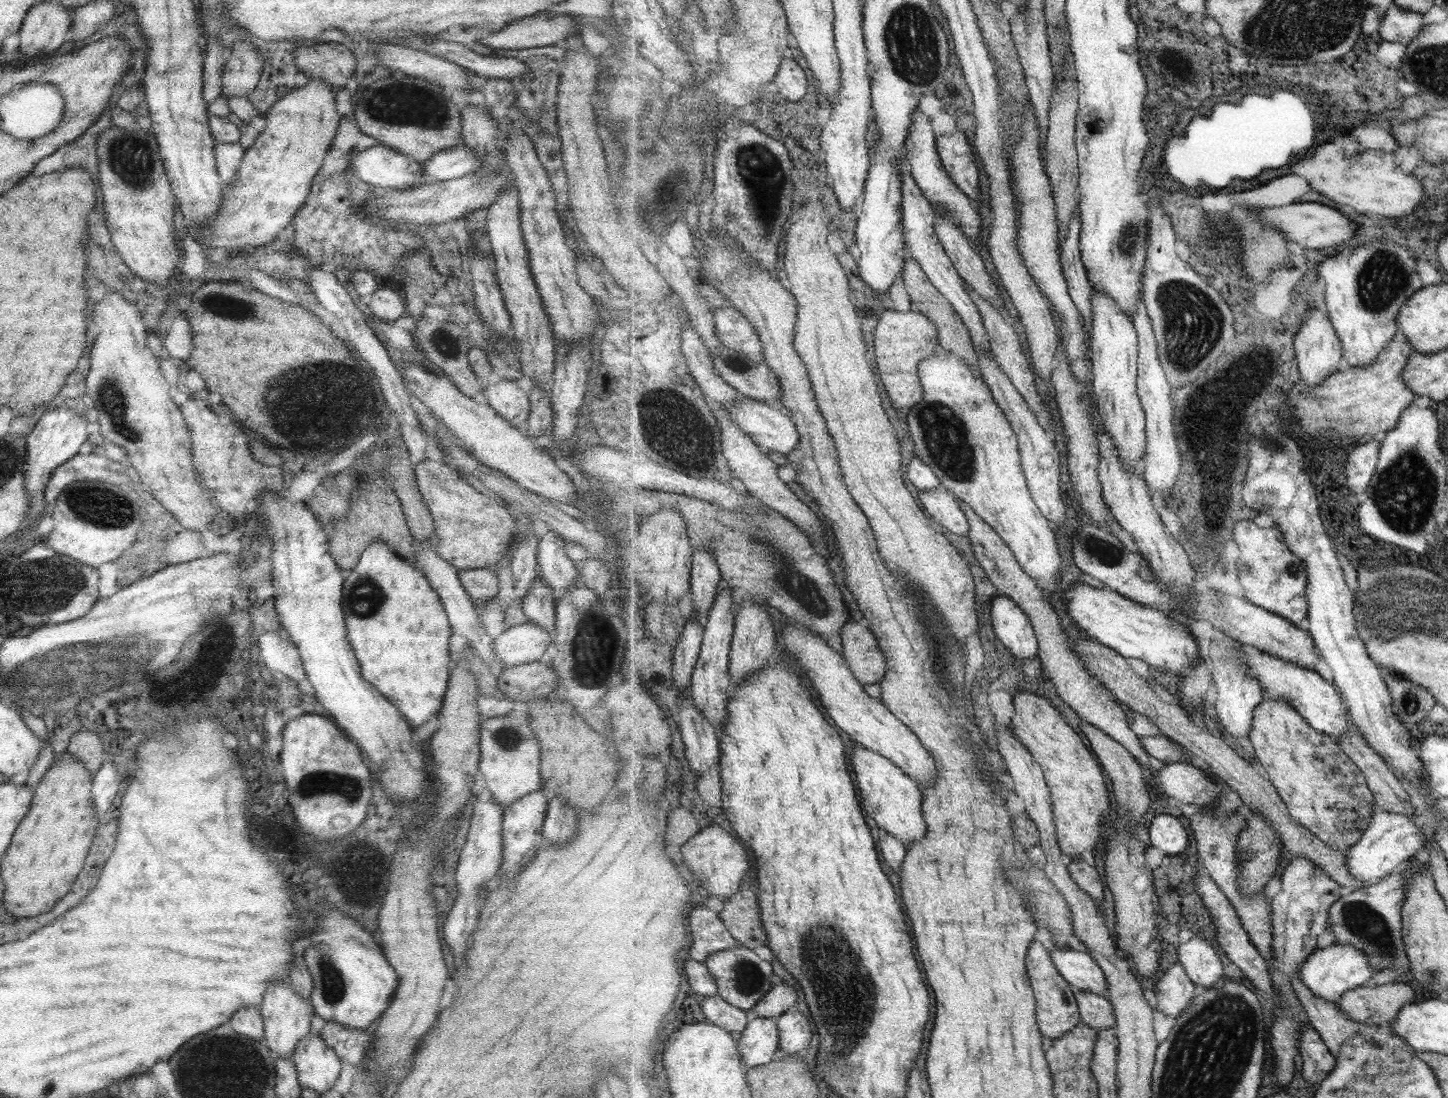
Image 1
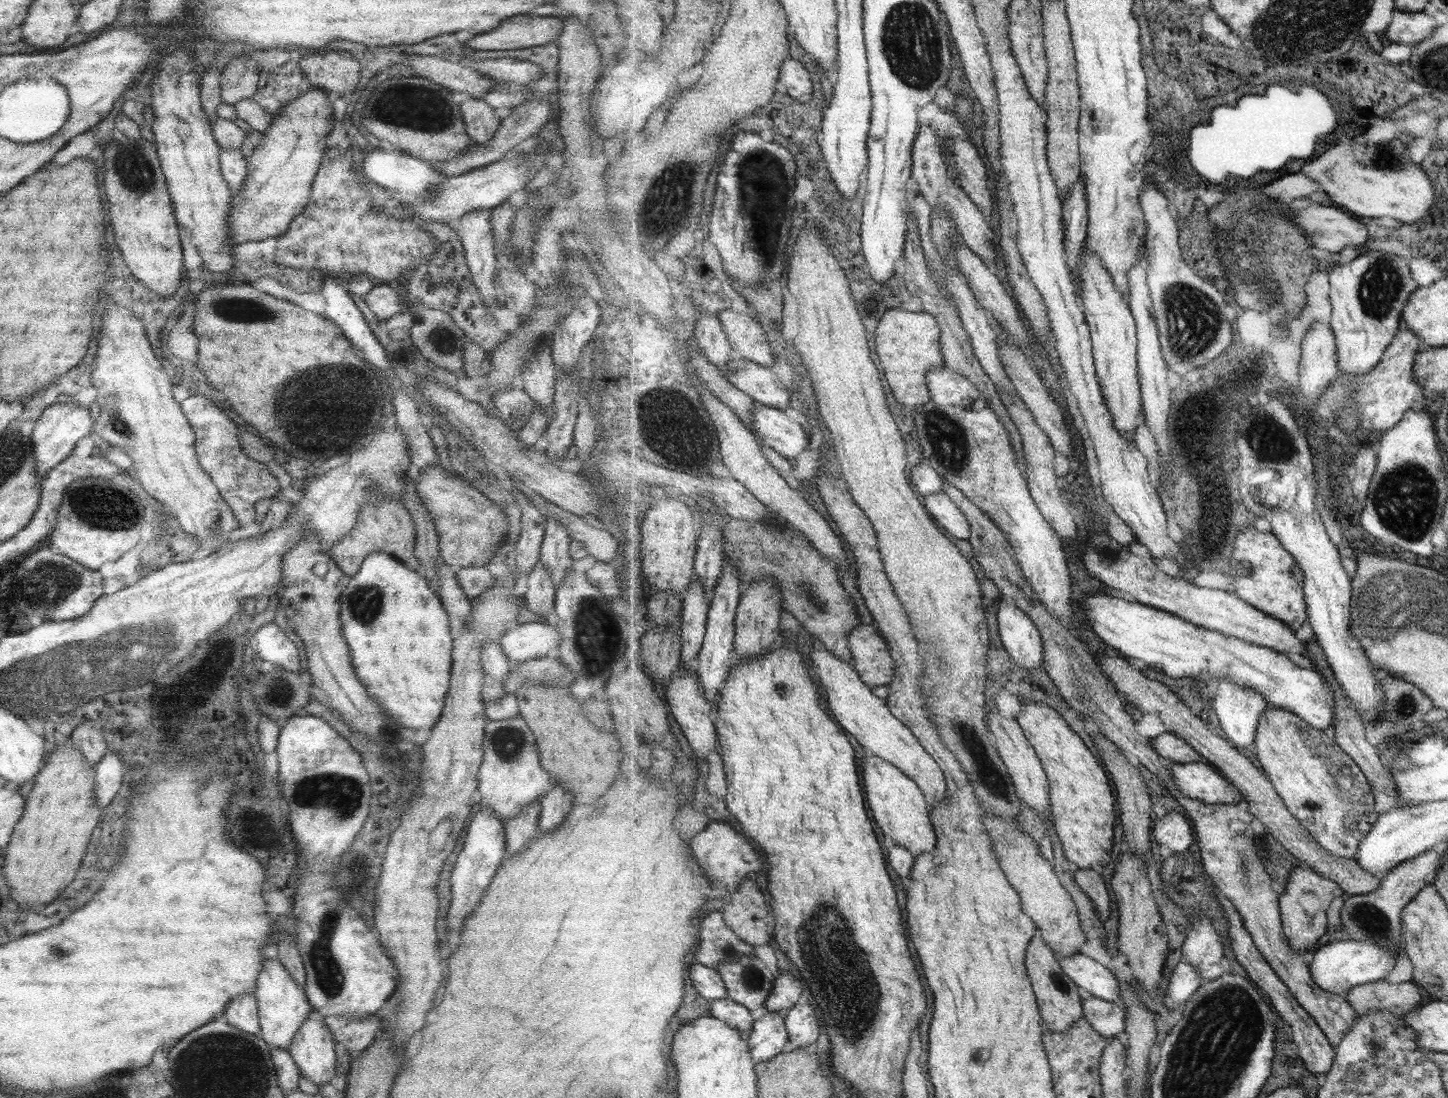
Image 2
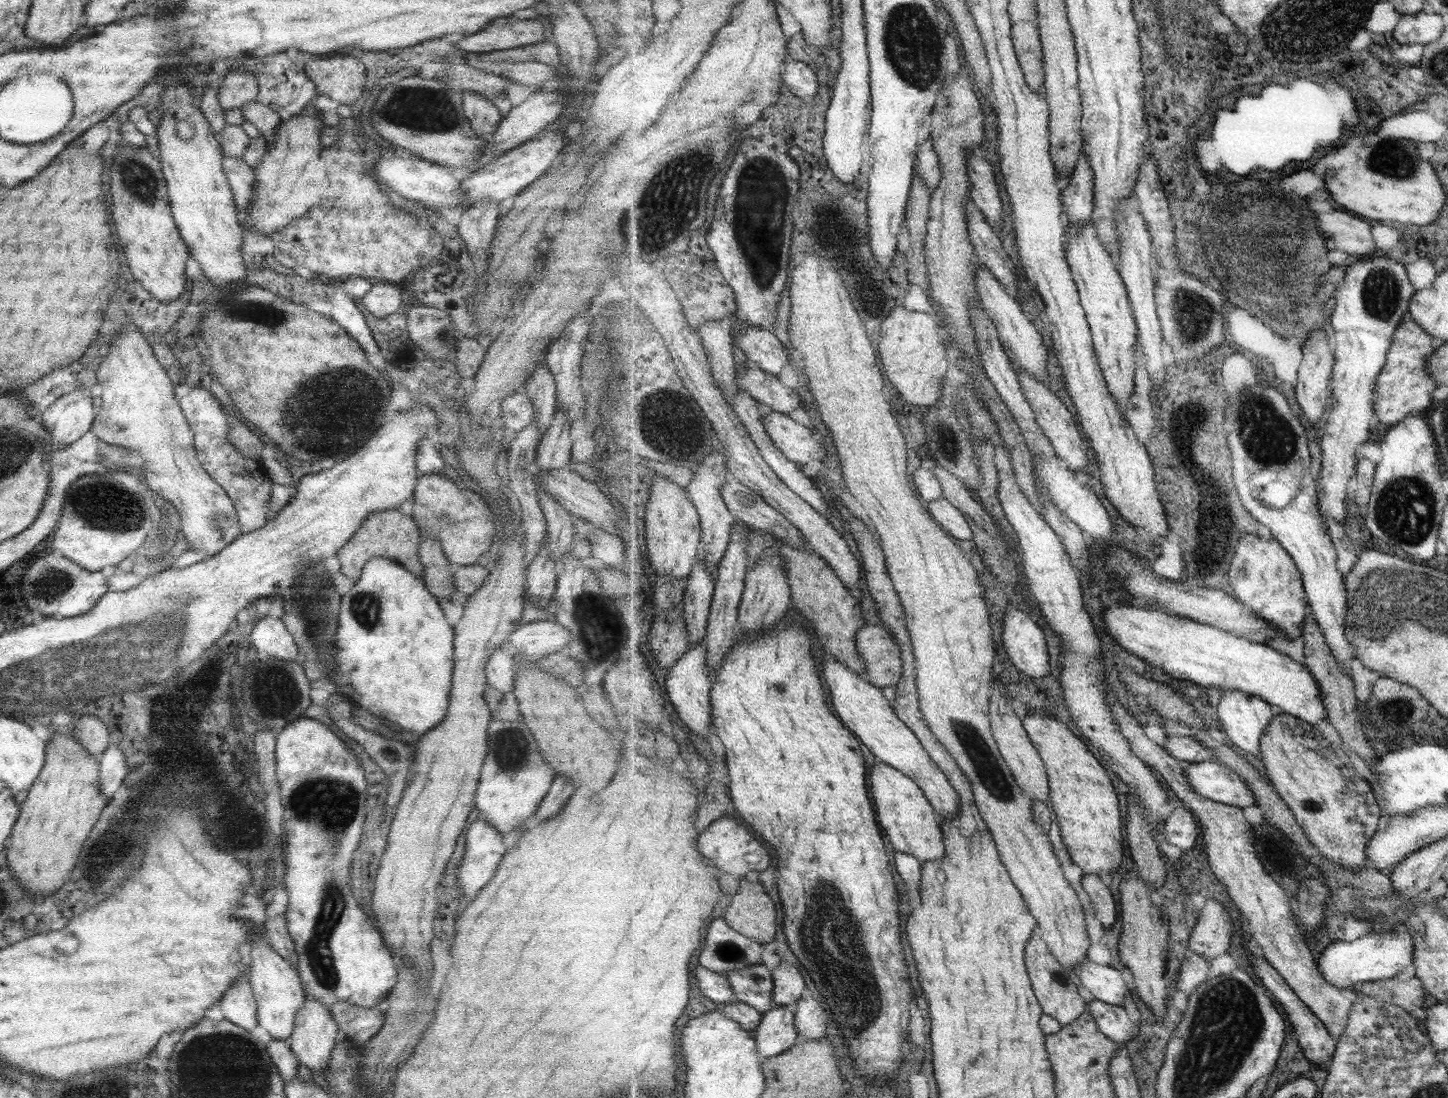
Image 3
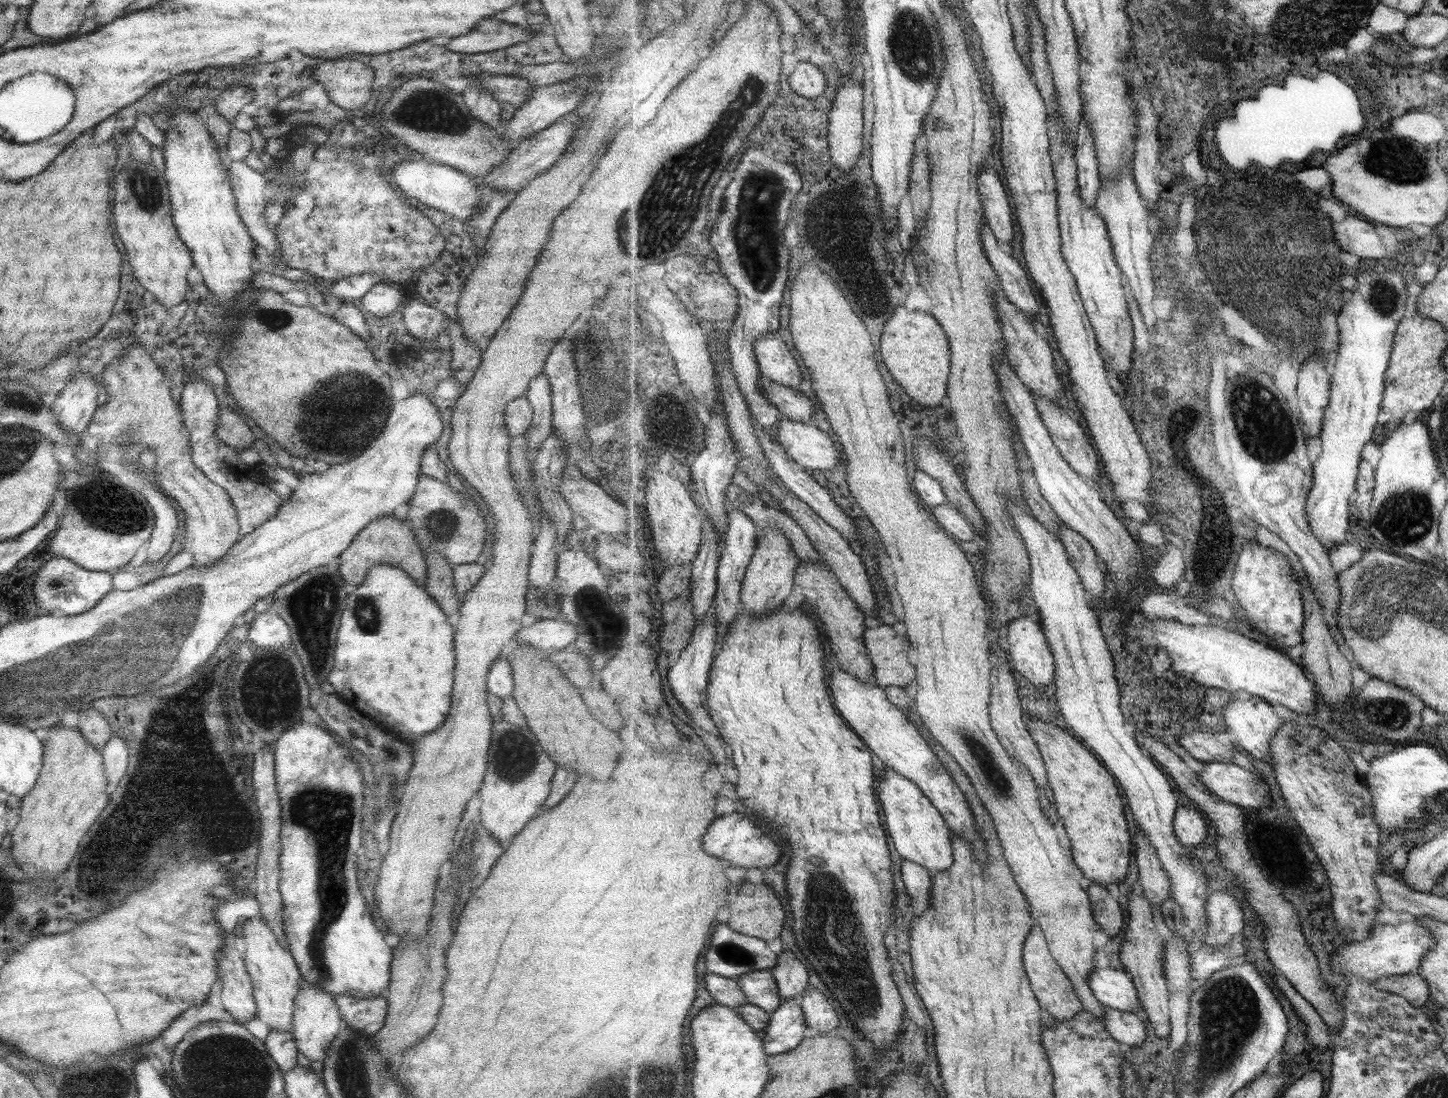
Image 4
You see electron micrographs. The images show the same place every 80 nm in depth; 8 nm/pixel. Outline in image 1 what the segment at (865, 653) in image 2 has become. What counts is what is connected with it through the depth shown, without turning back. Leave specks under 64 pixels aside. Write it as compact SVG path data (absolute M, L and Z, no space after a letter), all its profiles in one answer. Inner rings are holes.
M852 622L842 630L842 656L864 684L880 683L888 672L888 659L880 649L879 638L869 626Z

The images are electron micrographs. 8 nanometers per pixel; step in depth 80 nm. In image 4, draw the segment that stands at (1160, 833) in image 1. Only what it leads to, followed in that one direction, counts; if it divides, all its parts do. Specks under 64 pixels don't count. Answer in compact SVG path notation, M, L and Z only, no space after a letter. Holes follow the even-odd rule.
M1182 806L1177 809L1174 818L1175 834L1183 846L1199 846L1207 838L1209 826L1208 818L1199 808Z

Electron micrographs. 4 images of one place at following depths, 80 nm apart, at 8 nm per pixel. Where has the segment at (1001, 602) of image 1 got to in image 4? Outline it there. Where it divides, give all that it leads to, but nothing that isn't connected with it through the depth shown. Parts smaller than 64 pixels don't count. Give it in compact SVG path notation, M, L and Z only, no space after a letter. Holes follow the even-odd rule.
M1021 616L1004 633L1011 662L1024 677L1037 686L1055 682L1056 658L1037 618Z

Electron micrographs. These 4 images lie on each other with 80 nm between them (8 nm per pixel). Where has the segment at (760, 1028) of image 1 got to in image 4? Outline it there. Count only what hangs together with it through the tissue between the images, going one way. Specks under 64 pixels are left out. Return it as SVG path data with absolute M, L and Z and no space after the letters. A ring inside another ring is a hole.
M801 999L783 1000L781 1006L770 1013L771 1022L764 1029L765 1052L770 1055L783 1054L796 1049L807 1037L807 1023Z

